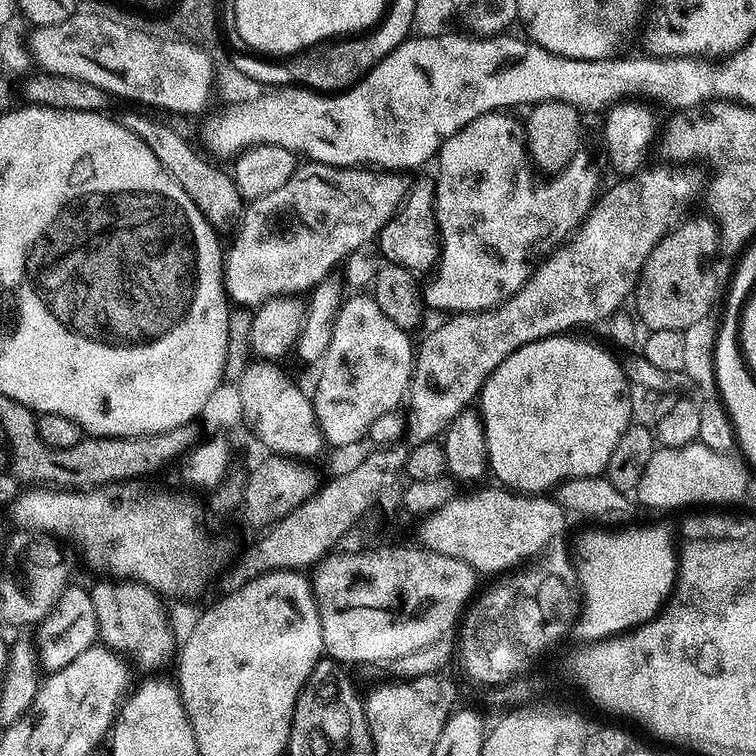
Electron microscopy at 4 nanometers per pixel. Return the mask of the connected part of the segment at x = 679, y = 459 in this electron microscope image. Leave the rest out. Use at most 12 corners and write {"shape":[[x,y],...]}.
{"shape":[[699,442],[657,447],[635,495],[648,508],[728,504],[743,459]]}

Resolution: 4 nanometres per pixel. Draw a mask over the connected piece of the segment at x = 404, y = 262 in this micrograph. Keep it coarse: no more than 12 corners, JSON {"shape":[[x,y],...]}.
{"shape":[[436,182],[410,184],[378,235],[379,255],[413,274],[438,259]]}

